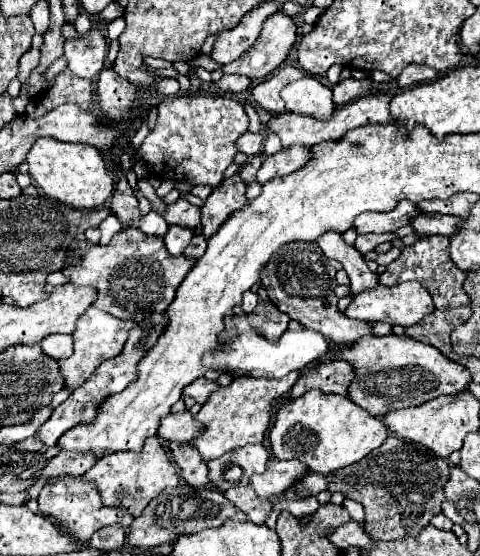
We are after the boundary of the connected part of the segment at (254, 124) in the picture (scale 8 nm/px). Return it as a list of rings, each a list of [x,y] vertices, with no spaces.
[[[245,105],[245,113],[247,113],[247,117],[249,117],[249,131],[253,131],[253,133],[259,133],[259,131],[263,129],[263,125],[261,125],[261,121],[259,121],[259,115],[257,115],[255,107],[251,107],[251,105]]]

